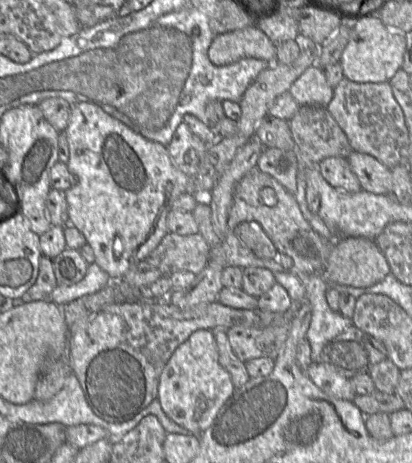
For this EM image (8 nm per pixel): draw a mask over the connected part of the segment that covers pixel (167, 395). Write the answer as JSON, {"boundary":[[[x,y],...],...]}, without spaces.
{"boundary":[[[199,329],[175,349],[164,366],[159,378],[157,399],[172,421],[200,436],[213,423],[234,391],[228,371],[219,362],[213,331]]]}

